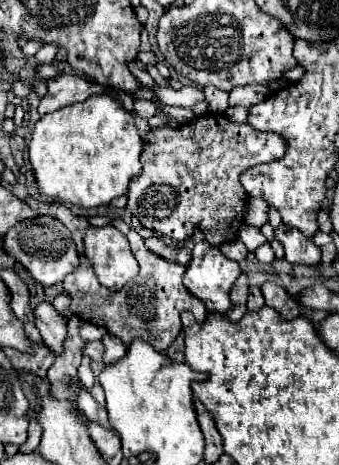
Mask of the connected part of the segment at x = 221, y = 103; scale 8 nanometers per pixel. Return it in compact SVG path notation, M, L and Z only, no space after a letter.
M204 87L204 95L206 95L206 101L210 105L210 111L214 113L224 113L228 109L228 93L218 89L218 87Z

